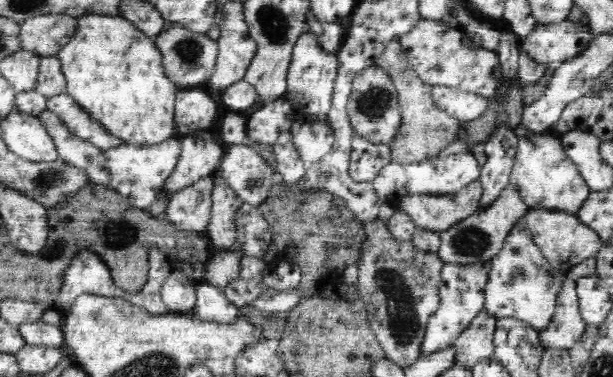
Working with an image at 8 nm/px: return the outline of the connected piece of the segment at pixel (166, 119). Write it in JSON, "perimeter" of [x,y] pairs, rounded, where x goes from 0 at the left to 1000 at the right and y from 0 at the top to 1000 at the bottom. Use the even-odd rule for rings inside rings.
{"perimeter":[[[192,42],[132,45],[122,101],[93,149],[101,164],[109,210],[108,244],[197,379],[246,390],[295,366],[287,332],[285,268],[295,233],[271,199],[263,141],[248,98],[241,98],[233,82]]]}

